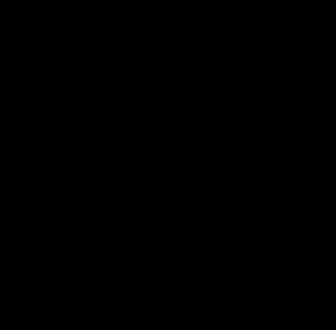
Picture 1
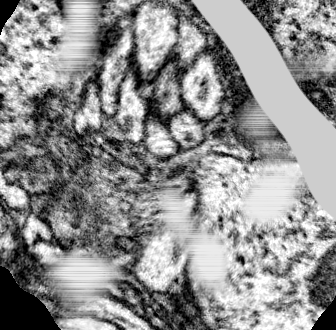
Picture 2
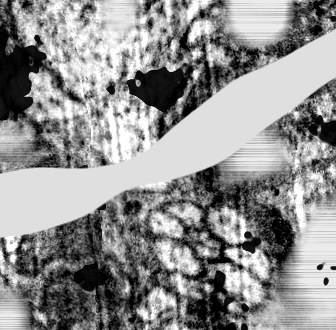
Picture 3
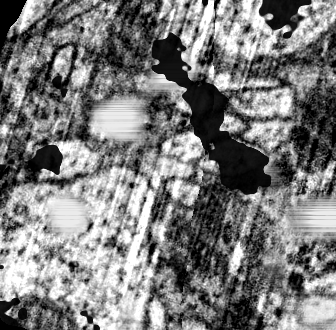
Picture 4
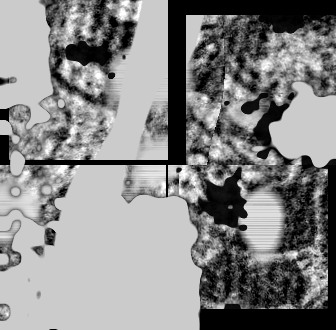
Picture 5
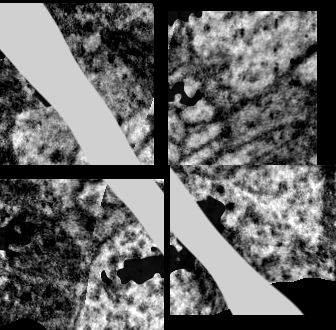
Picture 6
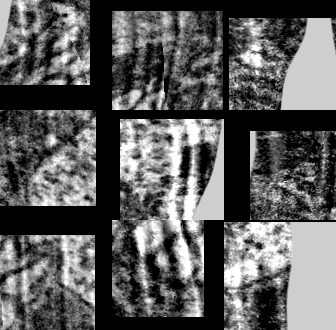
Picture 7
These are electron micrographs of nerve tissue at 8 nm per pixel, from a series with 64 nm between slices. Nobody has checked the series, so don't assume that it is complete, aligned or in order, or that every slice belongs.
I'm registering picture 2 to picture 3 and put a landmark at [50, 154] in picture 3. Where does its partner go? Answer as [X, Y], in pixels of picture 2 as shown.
[109, 223]

